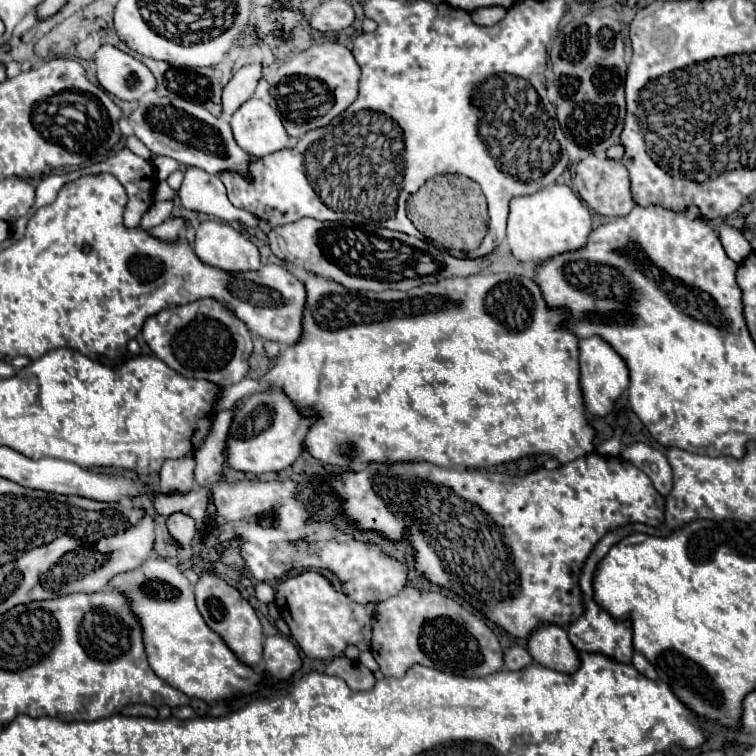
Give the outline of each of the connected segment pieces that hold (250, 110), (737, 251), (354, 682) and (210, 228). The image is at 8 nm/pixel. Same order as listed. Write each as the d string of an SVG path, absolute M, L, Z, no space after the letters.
M258 98L244 102L230 120L238 146L254 158L278 152L290 144L276 110Z
M726 224L720 226L720 242L722 242L728 258L734 260L736 264L740 264L752 252L744 234L740 230L734 230L734 228L726 226Z
M346 656L334 658L326 666L324 674L340 676L348 684L348 688L352 688L352 690L372 690L376 684L374 674L364 664L360 664L358 660L350 660Z
M200 222L196 228L194 254L204 264L224 272L250 272L262 266L258 248L226 222Z

